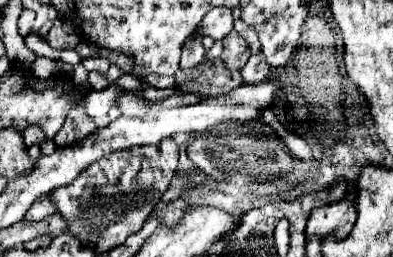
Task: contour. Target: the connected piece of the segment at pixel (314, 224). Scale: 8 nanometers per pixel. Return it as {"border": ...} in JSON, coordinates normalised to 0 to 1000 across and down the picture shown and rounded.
{"border":[[[870,774],[855,790],[840,790],[835,805],[804,805],[794,813],[794,837],[779,875],[779,922],[794,914],[824,922],[835,907],[855,907],[855,930],[875,930],[885,899],[896,899],[906,868],[906,790]]]}

